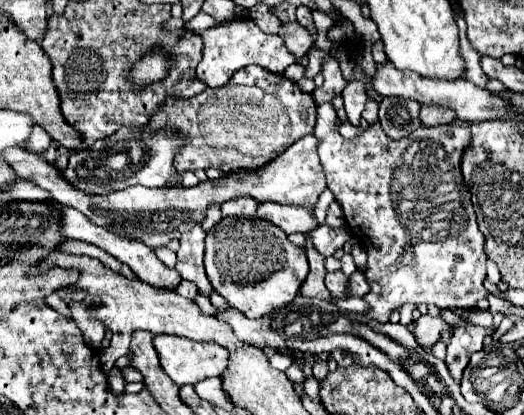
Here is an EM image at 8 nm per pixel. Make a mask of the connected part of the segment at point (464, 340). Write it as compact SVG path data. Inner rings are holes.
M459 324L453 332L453 338L447 344L447 366L455 380L461 378L463 368L467 366L473 352L479 352L483 348L483 340L491 336L495 331L494 327L481 328L481 326L465 326Z

